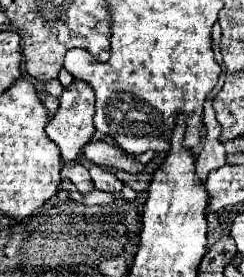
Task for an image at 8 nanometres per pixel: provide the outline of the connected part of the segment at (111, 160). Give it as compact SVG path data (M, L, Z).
M90 141L84 147L84 157L88 161L96 163L96 165L104 165L104 167L110 167L110 169L124 169L124 171L130 171L130 173L144 169L142 163L136 163L132 157L124 155L120 149L106 145L104 141Z

